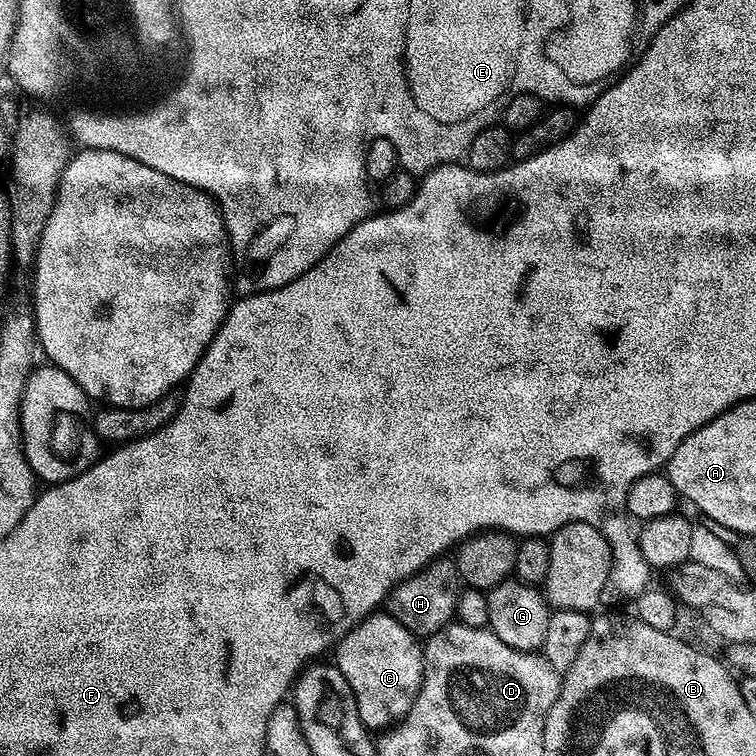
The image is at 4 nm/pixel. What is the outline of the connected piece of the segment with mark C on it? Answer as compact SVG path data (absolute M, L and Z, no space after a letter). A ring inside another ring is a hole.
M387 614L367 616L338 641L335 652L335 666L350 682L365 728L387 729L408 712L424 677L424 649L402 622Z

